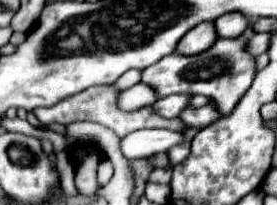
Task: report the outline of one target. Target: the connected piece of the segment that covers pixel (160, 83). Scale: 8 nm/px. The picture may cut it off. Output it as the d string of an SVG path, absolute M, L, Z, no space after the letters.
M248 31L242 33L238 39L218 39L208 51L202 51L198 55L178 55L172 53L164 59L160 59L156 65L150 65L142 71L142 81L156 89L160 97L172 95L172 93L190 93L190 95L206 95L214 103L214 107L228 115L236 107L236 103L242 99L242 95L248 91L248 87L254 81L256 75L256 57L248 51L250 35Z

